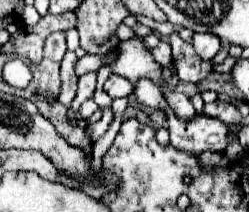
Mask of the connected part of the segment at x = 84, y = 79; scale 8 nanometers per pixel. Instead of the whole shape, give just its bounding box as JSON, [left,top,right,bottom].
[72,73,96,111]

